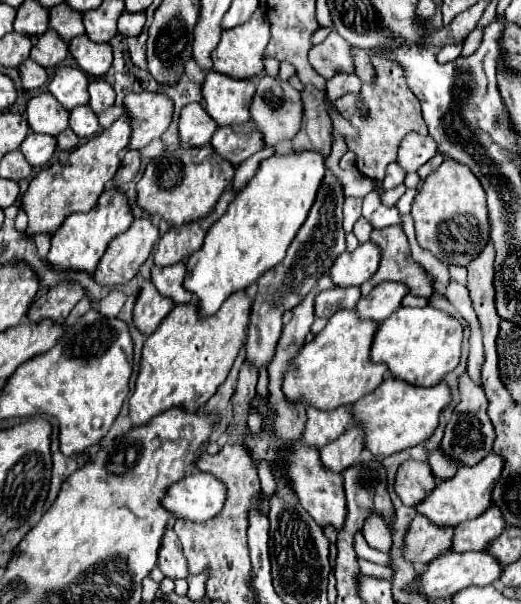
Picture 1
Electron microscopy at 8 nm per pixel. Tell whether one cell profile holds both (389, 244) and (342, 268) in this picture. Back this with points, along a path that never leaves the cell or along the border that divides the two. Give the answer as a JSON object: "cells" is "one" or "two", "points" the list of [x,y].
{"cells":"two","points":[[360,288],[368,280],[370,280],[370,278],[377,272],[381,260],[380,249],[377,249],[377,246],[373,245],[370,239]]}

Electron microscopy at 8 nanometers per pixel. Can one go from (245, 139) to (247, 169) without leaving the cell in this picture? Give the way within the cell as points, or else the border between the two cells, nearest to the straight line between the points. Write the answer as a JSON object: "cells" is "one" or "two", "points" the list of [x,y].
{"cells":"two","points":[[235,168],[238,167],[244,160],[250,158],[250,156],[256,155],[256,152],[263,150],[265,147]]}

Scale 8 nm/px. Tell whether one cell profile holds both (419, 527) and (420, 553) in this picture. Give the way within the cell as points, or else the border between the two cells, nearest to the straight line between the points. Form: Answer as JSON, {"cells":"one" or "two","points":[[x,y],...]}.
{"cells":"one","points":[[413,539]]}

